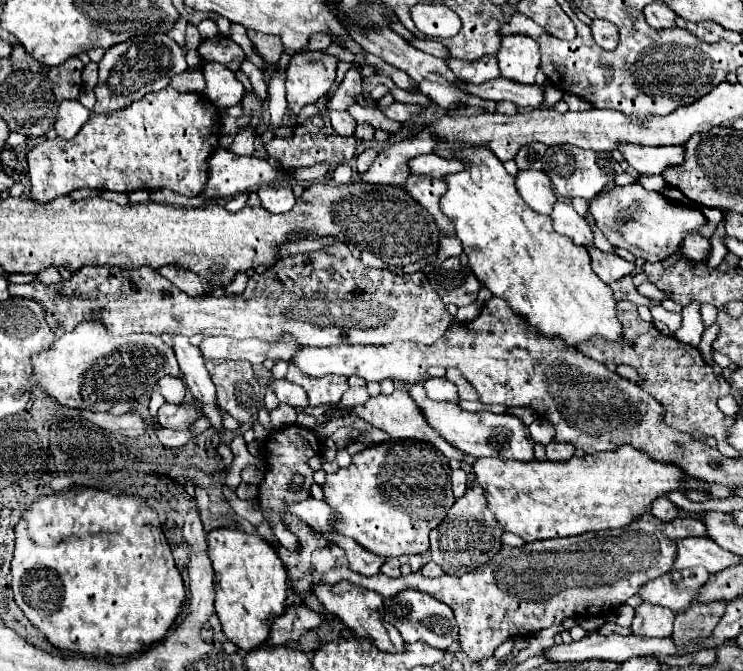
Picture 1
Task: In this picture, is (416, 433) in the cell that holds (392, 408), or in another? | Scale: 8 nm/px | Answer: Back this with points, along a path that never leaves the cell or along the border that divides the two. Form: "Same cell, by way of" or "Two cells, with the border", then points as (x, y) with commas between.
Same cell, by way of (404, 421)

